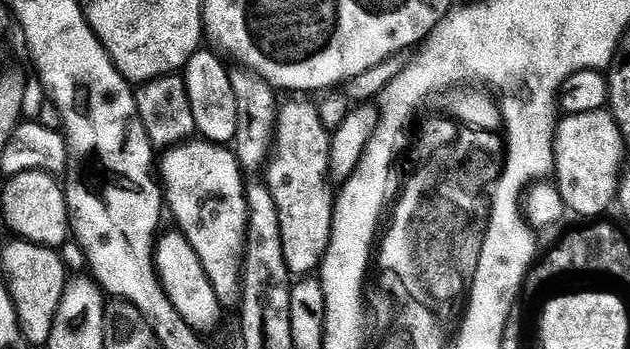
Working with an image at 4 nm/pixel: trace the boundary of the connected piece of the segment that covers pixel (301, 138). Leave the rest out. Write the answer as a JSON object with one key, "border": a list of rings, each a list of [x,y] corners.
{"border":[[[295,97],[292,103],[278,108],[275,116],[273,150],[265,163],[265,182],[276,202],[280,217],[281,242],[284,246],[285,265],[292,276],[307,277],[318,272],[323,266],[323,258],[331,244],[331,222],[335,216],[336,192],[331,192],[333,174],[331,172],[331,136],[332,132],[323,124],[318,106],[314,102],[306,103],[306,98]]]}

